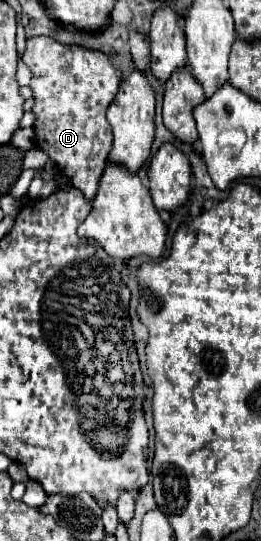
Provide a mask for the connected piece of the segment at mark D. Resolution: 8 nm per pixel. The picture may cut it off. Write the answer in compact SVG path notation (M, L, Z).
M49 36L27 38L23 62L33 72L29 88L35 100L33 130L37 146L49 154L71 184L91 202L113 148L113 134L105 112L119 90L119 76L101 50L61 44Z

